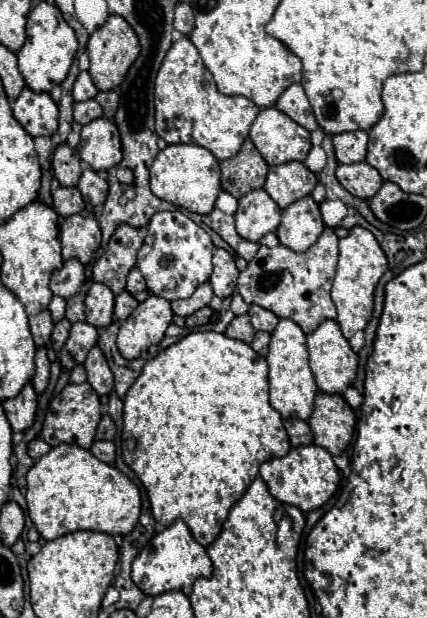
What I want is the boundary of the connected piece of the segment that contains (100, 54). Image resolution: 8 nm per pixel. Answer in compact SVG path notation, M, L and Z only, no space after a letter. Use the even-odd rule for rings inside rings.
M109 16L109 20L91 34L89 42L87 42L87 54L89 54L89 60L91 60L91 68L89 68L89 74L95 82L95 86L99 90L111 90L111 88L117 88L127 70L131 68L131 64L135 62L137 54L139 54L139 40L137 40L137 34L131 30L131 26L127 24L125 18L121 16Z

